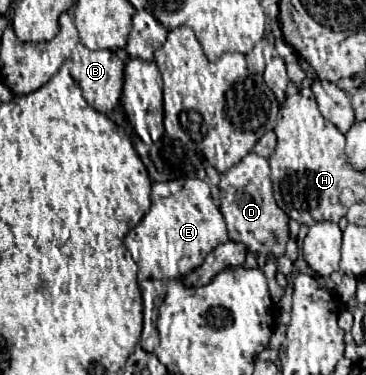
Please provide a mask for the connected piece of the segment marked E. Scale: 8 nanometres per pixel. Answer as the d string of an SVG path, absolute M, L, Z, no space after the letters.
M173 179L153 185L151 209L125 237L135 262L125 258L125 263L137 271L137 278L141 275L137 285L143 279L177 279L199 267L217 245L227 241L227 225L211 197L209 185L201 179Z

